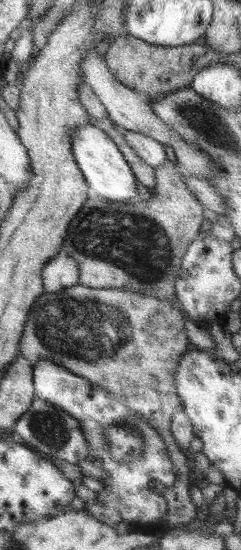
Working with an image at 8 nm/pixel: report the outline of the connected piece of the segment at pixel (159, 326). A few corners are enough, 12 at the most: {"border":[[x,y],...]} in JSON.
{"border":[[80,283],[32,304],[19,351],[114,394],[157,429],[176,483],[163,527],[196,518],[171,435],[186,313]]}

